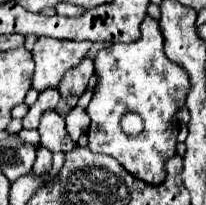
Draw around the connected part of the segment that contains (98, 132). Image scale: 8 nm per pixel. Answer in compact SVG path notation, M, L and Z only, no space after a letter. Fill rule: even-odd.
M146 16L140 30L142 36L138 42L112 44L106 50L100 50L94 58L98 86L92 102L86 108L92 118L88 128L88 148L92 152L116 158L132 176L158 186L166 178L166 160L176 156L176 112L186 102L190 76L184 68L166 58L164 38L154 18ZM128 112L138 112L144 120L144 130L136 136L128 136L120 128L120 118Z

